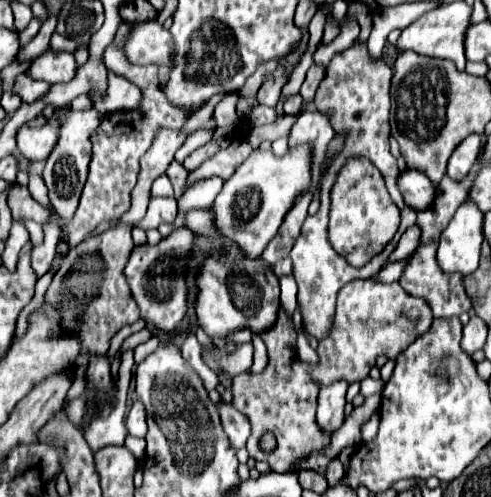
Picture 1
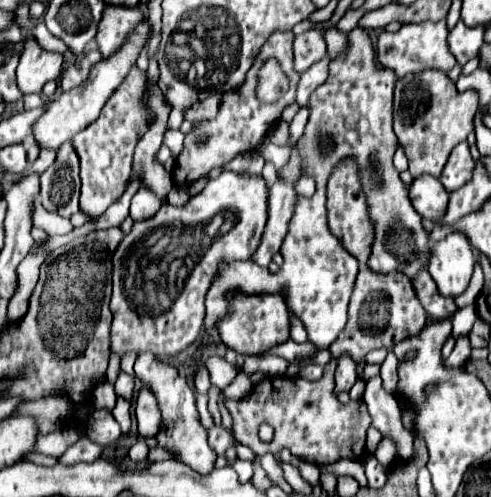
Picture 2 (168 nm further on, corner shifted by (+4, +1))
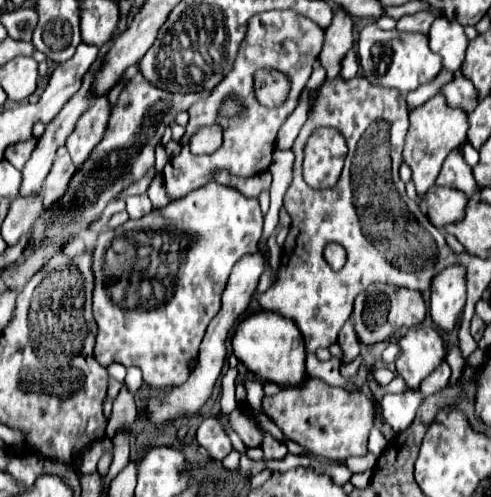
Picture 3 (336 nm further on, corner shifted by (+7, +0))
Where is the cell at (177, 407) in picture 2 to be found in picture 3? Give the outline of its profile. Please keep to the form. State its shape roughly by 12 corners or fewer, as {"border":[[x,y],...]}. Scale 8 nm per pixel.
{"border":[[128,367],[124,385],[136,393],[142,385],[142,375],[136,367]]}

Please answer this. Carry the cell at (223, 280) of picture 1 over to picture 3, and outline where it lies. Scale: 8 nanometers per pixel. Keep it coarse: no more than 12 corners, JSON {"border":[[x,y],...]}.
{"border":[[274,311],[244,319],[234,355],[260,379],[300,387],[306,347]]}

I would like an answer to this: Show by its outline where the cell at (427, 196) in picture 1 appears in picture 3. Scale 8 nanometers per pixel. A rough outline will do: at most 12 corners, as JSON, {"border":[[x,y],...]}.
{"border":[[432,187],[424,199],[434,227],[464,217],[468,197],[450,187]]}

